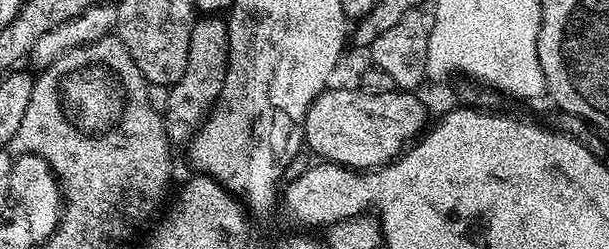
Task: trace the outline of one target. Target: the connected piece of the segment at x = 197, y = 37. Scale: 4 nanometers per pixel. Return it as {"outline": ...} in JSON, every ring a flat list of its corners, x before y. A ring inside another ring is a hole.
{"outline":[[199,18,190,31,186,72,182,74,178,83,169,88,164,112,171,144,178,145,182,138,185,140,195,130,196,120,217,100,219,93,222,92,222,82,226,76,226,69,222,64,225,64,226,61,228,40,224,34,223,20,218,19,221,18]]}

